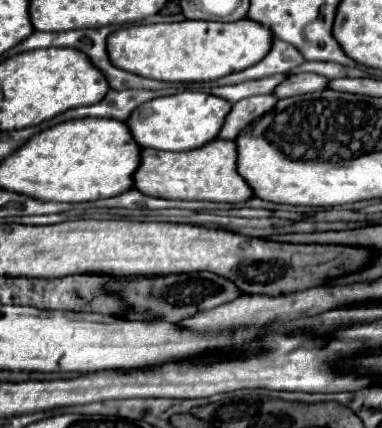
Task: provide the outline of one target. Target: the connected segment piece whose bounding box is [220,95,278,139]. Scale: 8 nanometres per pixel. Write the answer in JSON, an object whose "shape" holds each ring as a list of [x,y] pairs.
{"shape":[[[256,95],[242,99],[232,105],[232,111],[226,117],[226,123],[220,131],[222,139],[236,139],[246,127],[250,127],[258,117],[272,111],[278,97],[274,95]]]}

